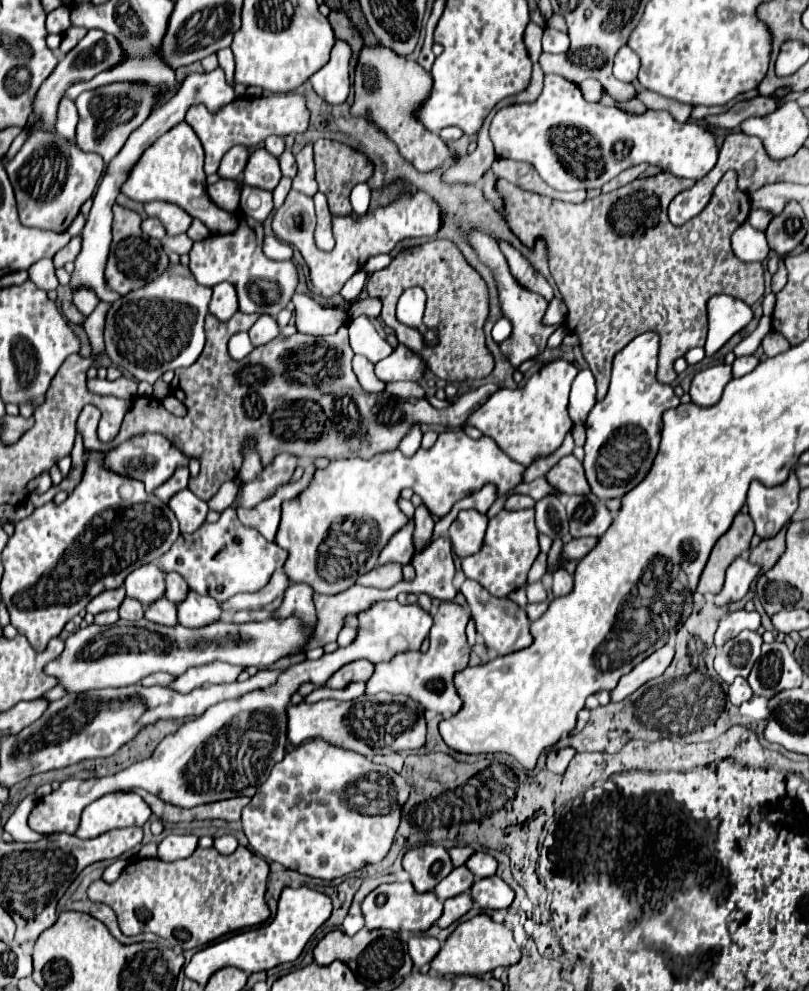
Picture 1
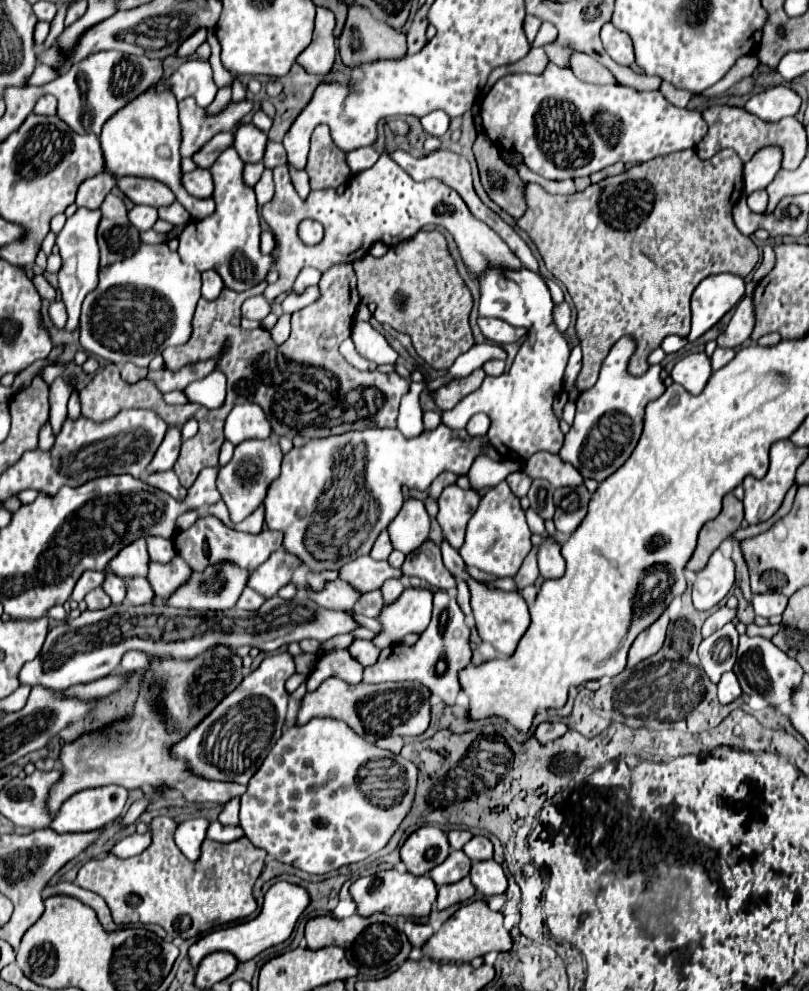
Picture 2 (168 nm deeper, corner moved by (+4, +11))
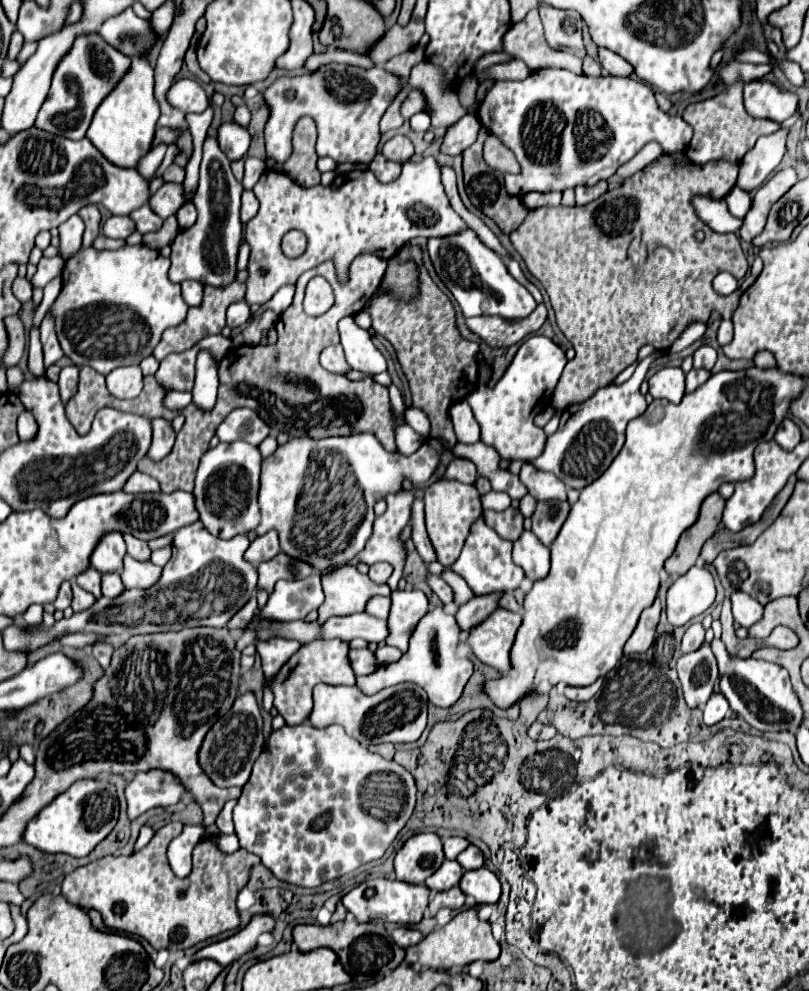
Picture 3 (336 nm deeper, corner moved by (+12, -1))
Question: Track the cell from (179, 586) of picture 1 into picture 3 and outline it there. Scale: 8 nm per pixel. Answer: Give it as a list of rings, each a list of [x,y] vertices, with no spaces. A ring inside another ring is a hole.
[[[124,534],[124,540],[126,540],[126,546],[128,546],[128,554],[130,554],[132,558],[136,558],[136,560],[144,560],[144,562],[150,560],[152,550],[148,548],[146,542],[142,542],[142,540],[138,540],[138,538],[130,536],[130,534]]]

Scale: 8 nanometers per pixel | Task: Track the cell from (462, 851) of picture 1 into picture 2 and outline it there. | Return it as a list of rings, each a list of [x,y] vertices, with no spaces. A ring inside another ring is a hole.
[[[452,830],[452,832],[448,832],[448,840],[450,840],[452,850],[462,850],[462,846],[470,838],[472,838],[472,832],[468,832],[468,830]]]

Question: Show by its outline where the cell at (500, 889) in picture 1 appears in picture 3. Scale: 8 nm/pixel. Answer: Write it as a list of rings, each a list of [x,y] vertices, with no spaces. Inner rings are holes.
[[[482,866],[478,870],[464,872],[460,890],[468,896],[474,896],[476,904],[496,904],[500,898],[500,880],[492,870]]]

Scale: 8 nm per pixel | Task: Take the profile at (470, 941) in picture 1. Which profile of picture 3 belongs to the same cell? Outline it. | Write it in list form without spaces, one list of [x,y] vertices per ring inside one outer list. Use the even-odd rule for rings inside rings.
[[[470,908],[470,910],[456,914],[446,926],[430,932],[420,944],[416,944],[416,954],[418,954],[418,962],[424,968],[450,970],[452,966],[464,968],[476,960],[488,960],[488,962],[496,960],[500,956],[500,944],[494,940],[490,932],[490,924],[482,922],[476,916],[476,910]]]

